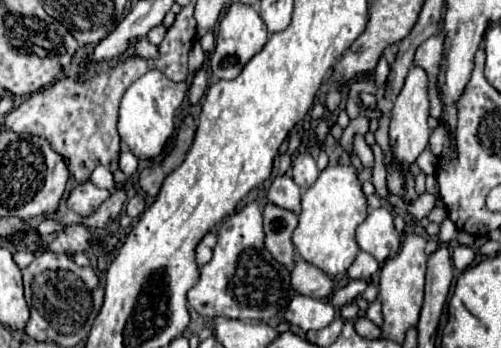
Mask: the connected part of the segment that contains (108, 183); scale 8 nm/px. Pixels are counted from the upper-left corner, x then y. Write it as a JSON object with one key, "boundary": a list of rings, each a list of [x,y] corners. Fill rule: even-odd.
{"boundary":[[[103,165],[95,167],[95,171],[91,173],[89,181],[91,181],[93,185],[97,185],[97,187],[103,187],[103,189],[109,189],[109,191],[113,191],[113,189],[115,189],[113,175],[111,175],[111,171],[109,171],[107,167],[103,167]]]}

